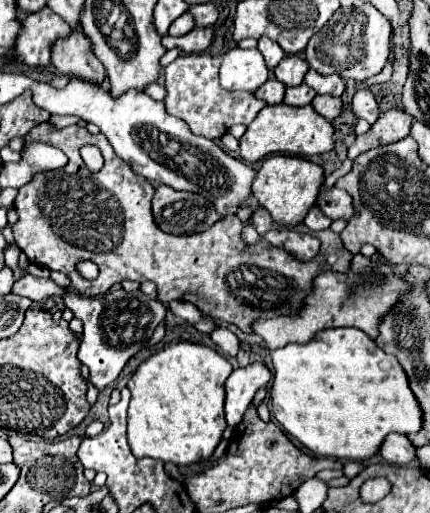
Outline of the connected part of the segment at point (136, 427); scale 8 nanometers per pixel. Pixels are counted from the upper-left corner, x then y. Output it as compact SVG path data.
M178 342L144 360L132 378L128 408L128 442L136 458L156 458L174 464L208 460L216 450L224 420L224 382L232 364L214 348Z

